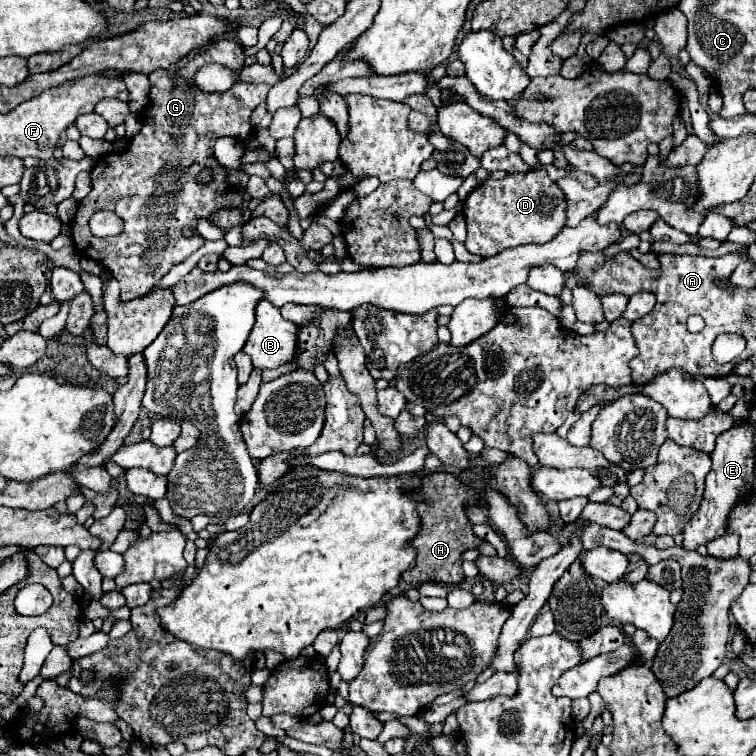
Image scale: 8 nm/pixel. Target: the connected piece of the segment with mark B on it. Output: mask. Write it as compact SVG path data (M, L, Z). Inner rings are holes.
M264 300L256 306L256 326L252 328L252 334L248 336L244 352L250 356L254 368L258 370L278 368L296 358L296 338L298 338L298 326L284 320L280 310L272 306L268 300Z

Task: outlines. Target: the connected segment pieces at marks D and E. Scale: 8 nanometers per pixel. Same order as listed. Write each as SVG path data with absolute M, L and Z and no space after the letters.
M544 168L530 170L526 174L508 174L504 180L490 178L478 184L464 202L464 218L468 226L468 238L464 246L468 248L468 252L478 254L482 258L496 256L506 248L516 248L522 244L544 244L552 240L566 222L566 196L558 188L558 184L548 178L548 172Z
M738 424L726 430L718 436L716 448L710 454L712 458L712 470L706 476L706 490L704 490L704 502L700 504L698 514L692 516L688 526L682 530L682 548L684 550L696 550L698 546L706 546L710 540L720 538L726 534L724 522L728 518L728 510L736 506L736 502L744 496L748 496L750 488L754 486L754 434L752 426Z

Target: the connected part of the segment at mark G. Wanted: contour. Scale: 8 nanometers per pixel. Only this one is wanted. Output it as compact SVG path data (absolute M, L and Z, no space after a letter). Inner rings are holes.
M224 38L212 42L206 52L192 52L192 56L180 60L178 66L156 70L150 76L150 104L140 114L140 132L130 140L126 152L112 152L96 162L92 172L92 190L78 202L76 216L70 224L78 252L106 266L120 282L120 302L130 302L150 294L172 266L204 244L200 234L192 238L182 236L182 228L186 224L196 226L198 220L210 220L214 212L232 208L230 204L216 204L214 200L220 192L228 192L230 184L214 158L212 146L220 136L244 142L252 132L250 114L266 100L270 88L264 84L236 82L226 92L204 94L194 86L192 76L206 62L218 62L240 72L244 66L242 46ZM204 168L214 170L214 182L208 186L200 186L196 182L198 172ZM98 210L116 212L124 220L122 234L114 238L92 236L88 220Z

